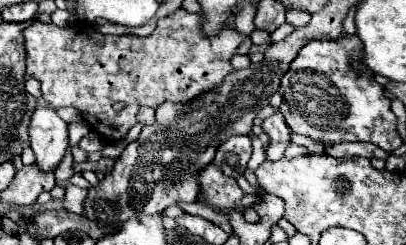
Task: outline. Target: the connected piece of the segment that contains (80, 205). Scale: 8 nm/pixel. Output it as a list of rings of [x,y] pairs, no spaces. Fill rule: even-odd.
[[[68,185],[66,187],[66,197],[64,197],[64,211],[84,215],[84,201],[86,201],[86,189]]]

